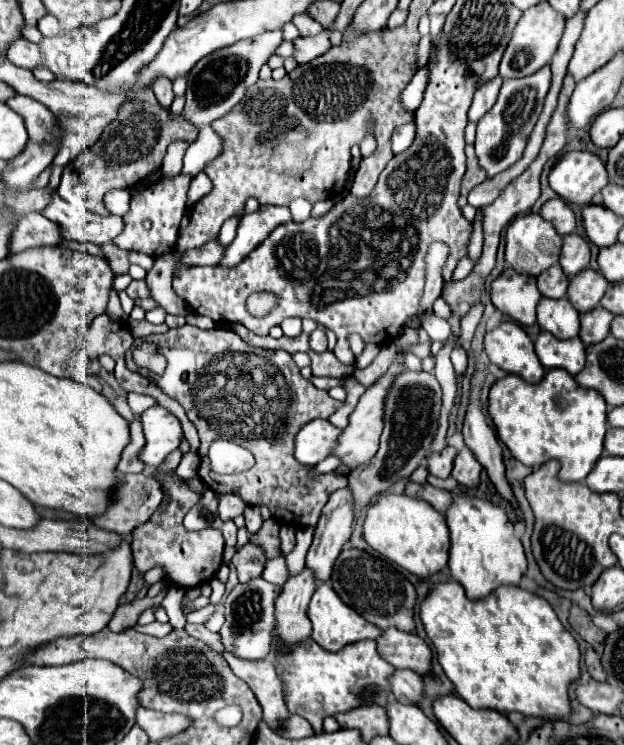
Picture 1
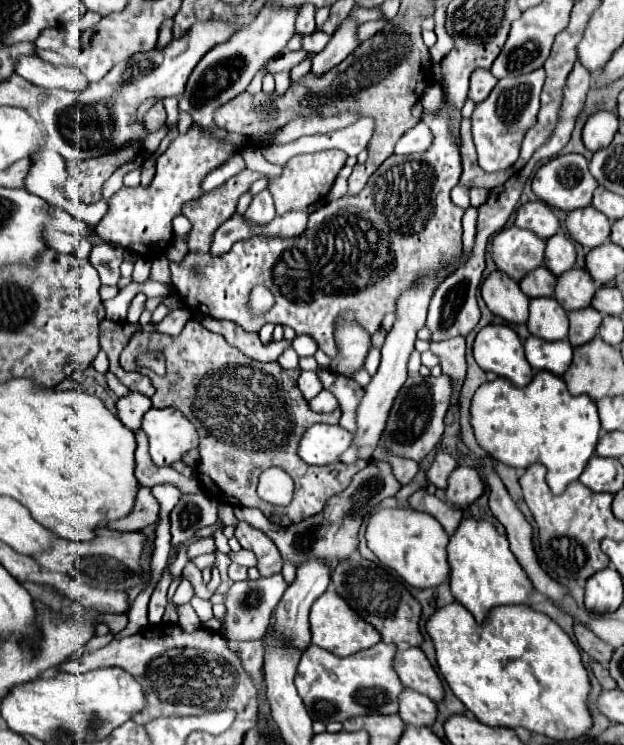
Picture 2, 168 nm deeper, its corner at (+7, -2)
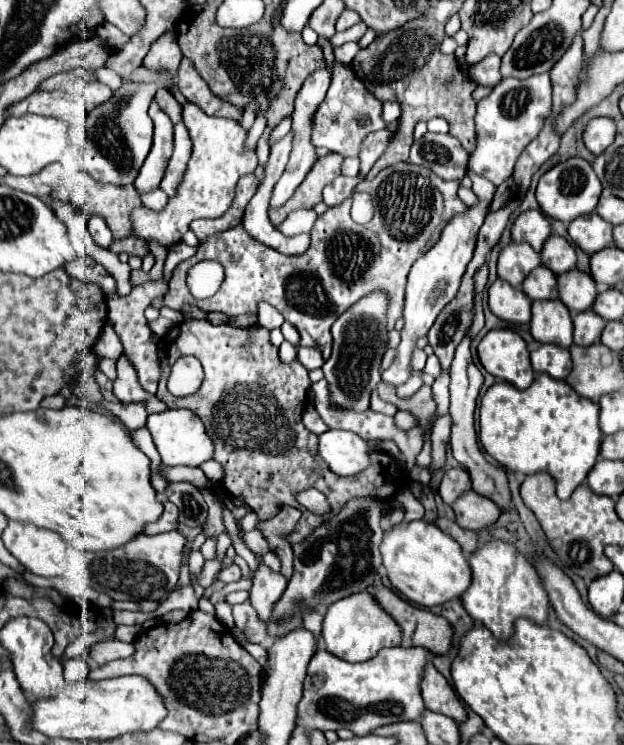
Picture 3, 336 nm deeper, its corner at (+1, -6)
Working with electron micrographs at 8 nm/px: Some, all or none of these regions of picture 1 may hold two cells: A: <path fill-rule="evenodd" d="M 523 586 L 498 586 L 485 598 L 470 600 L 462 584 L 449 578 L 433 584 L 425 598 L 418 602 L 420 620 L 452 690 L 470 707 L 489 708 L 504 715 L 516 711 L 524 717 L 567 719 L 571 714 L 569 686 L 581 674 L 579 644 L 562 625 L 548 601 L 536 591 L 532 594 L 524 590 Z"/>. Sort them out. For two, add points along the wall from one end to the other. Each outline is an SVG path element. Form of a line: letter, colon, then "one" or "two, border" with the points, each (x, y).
A: one

